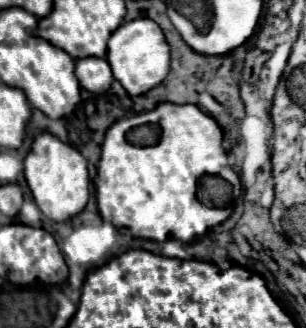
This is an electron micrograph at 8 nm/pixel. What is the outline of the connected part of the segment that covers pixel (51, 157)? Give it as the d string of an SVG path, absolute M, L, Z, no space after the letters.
M48 132L40 134L34 140L32 150L24 160L24 174L38 208L52 222L66 222L78 212L82 212L84 206L88 204L90 198L88 160L74 146L60 142Z

